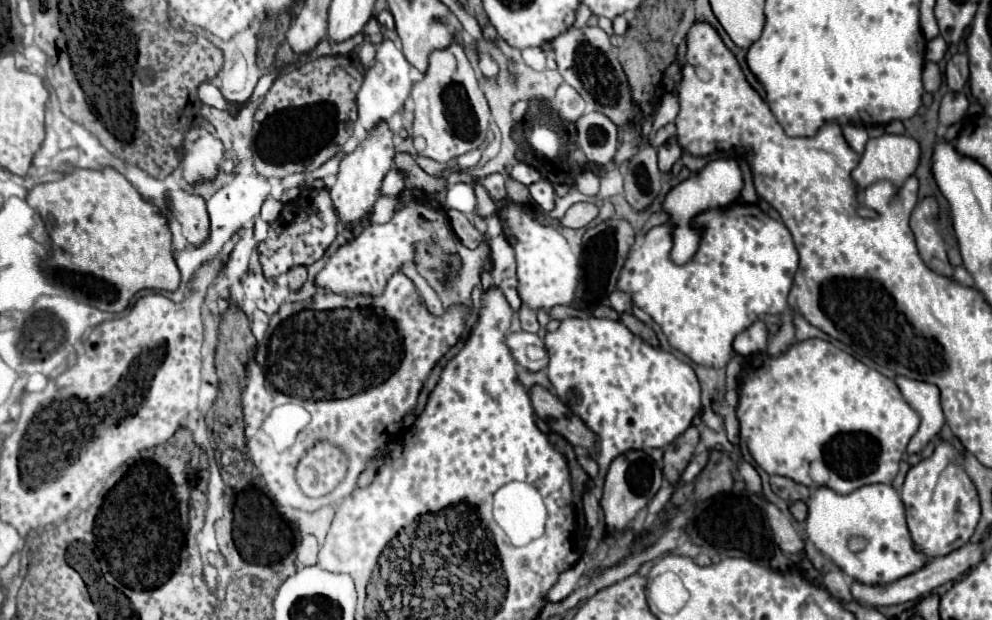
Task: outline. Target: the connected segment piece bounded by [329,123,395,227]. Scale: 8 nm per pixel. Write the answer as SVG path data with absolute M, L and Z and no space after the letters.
M379 123L377 129L371 131L369 139L359 143L353 153L345 155L345 159L339 165L337 183L329 189L329 195L333 199L339 221L345 227L355 227L355 225L365 225L367 223L369 213L373 211L373 205L379 199L379 189L381 189L381 183L383 183L383 177L391 169L393 159L395 159L393 135L391 135L389 127L385 123Z

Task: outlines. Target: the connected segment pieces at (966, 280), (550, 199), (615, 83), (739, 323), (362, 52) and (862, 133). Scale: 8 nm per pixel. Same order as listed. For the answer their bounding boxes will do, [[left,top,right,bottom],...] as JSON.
[[953,267,975,287],[529,179,555,213],[553,25,637,127],[617,203,799,369],[357,41,375,69],[843,125,869,153]]

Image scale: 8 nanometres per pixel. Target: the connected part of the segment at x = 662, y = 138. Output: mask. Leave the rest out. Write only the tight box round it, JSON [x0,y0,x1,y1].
[653,123,675,149]

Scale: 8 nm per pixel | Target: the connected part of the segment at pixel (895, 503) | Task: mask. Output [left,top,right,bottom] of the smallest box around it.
[805,485,927,585]

